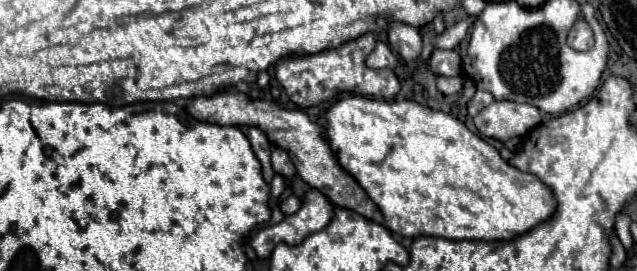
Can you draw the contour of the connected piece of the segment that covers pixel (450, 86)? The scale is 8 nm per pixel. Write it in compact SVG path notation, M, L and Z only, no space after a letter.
M436 76L436 86L442 94L458 94L462 90L462 82L456 82L448 76Z

